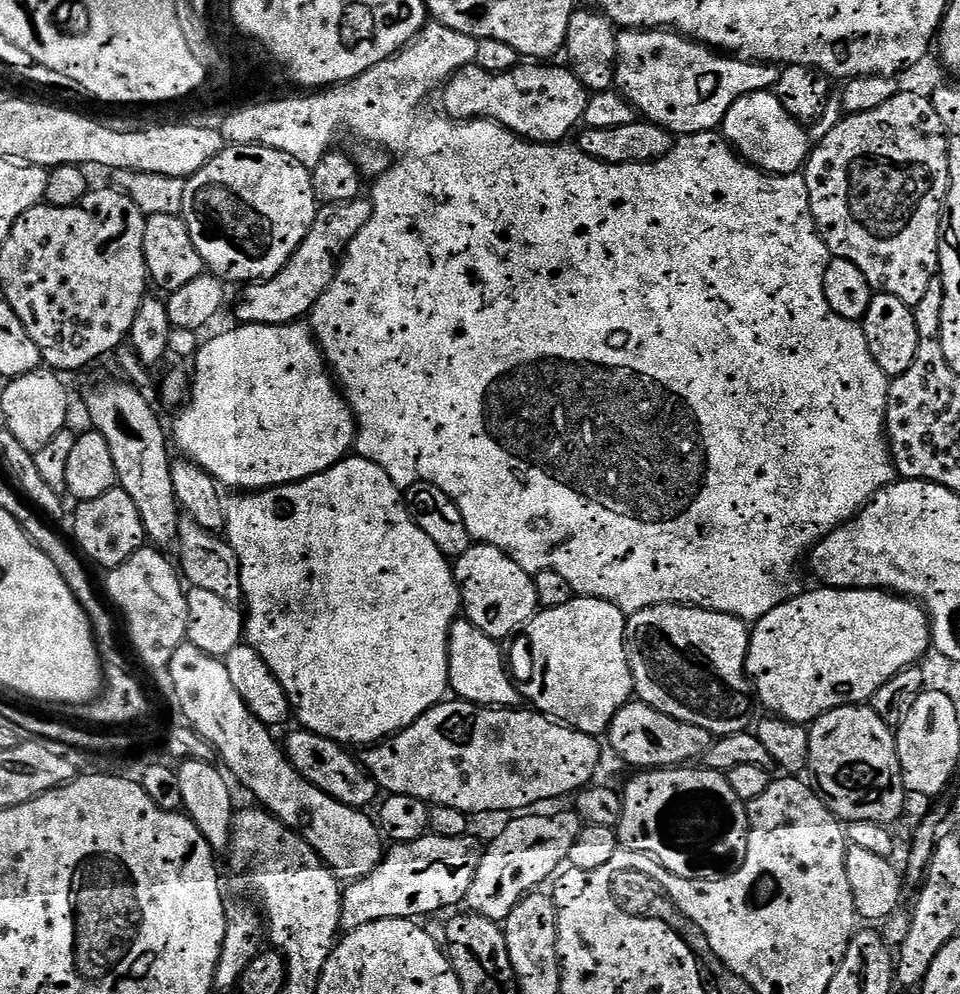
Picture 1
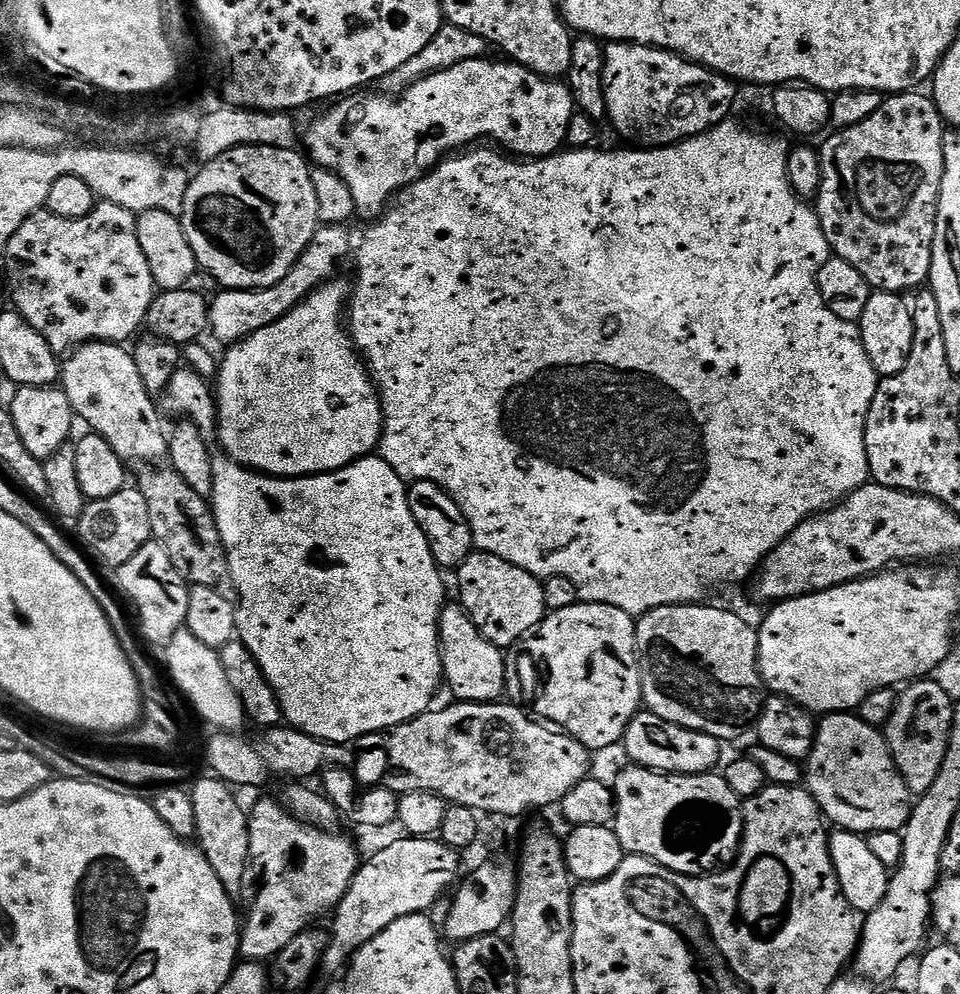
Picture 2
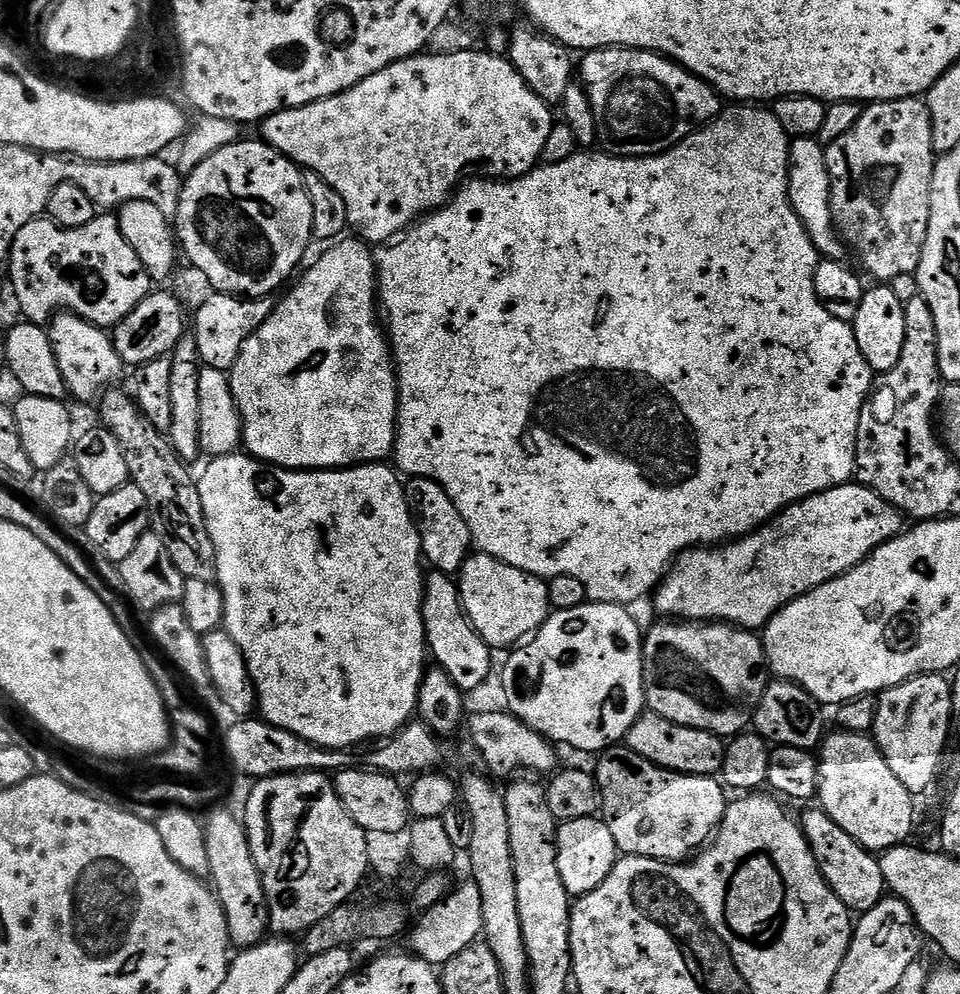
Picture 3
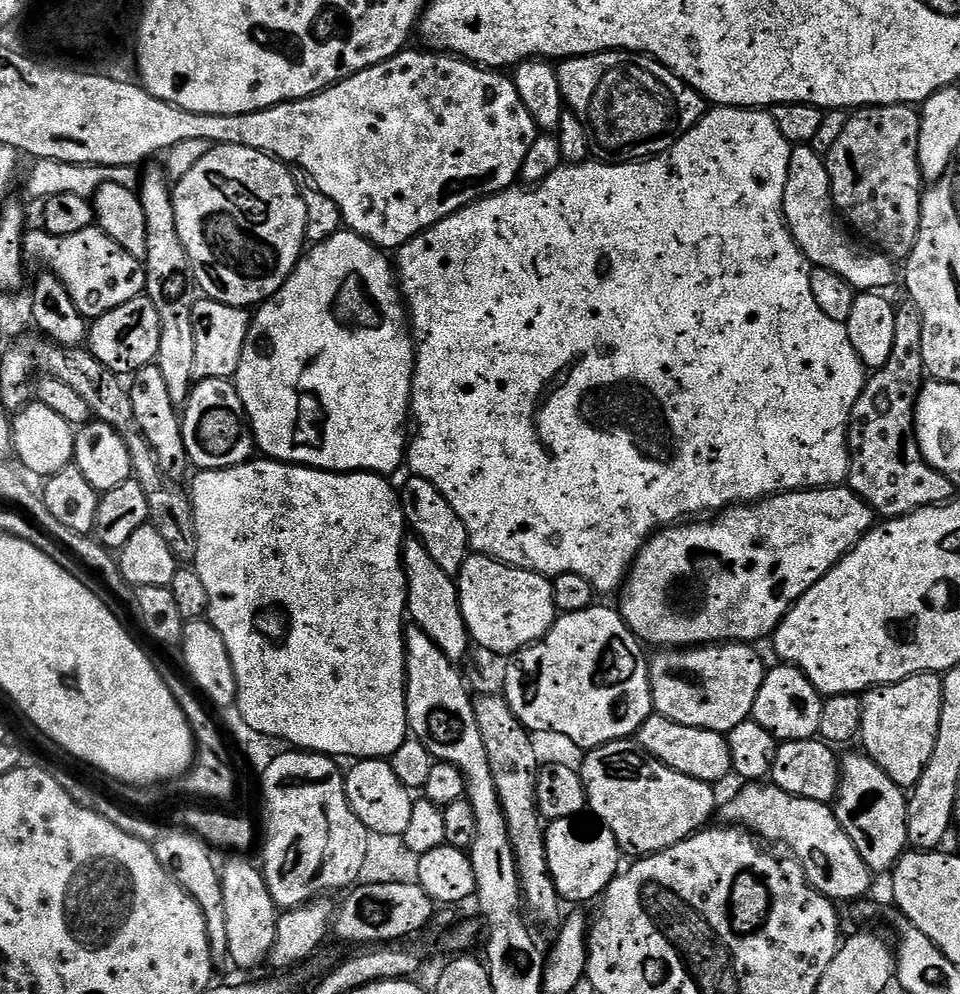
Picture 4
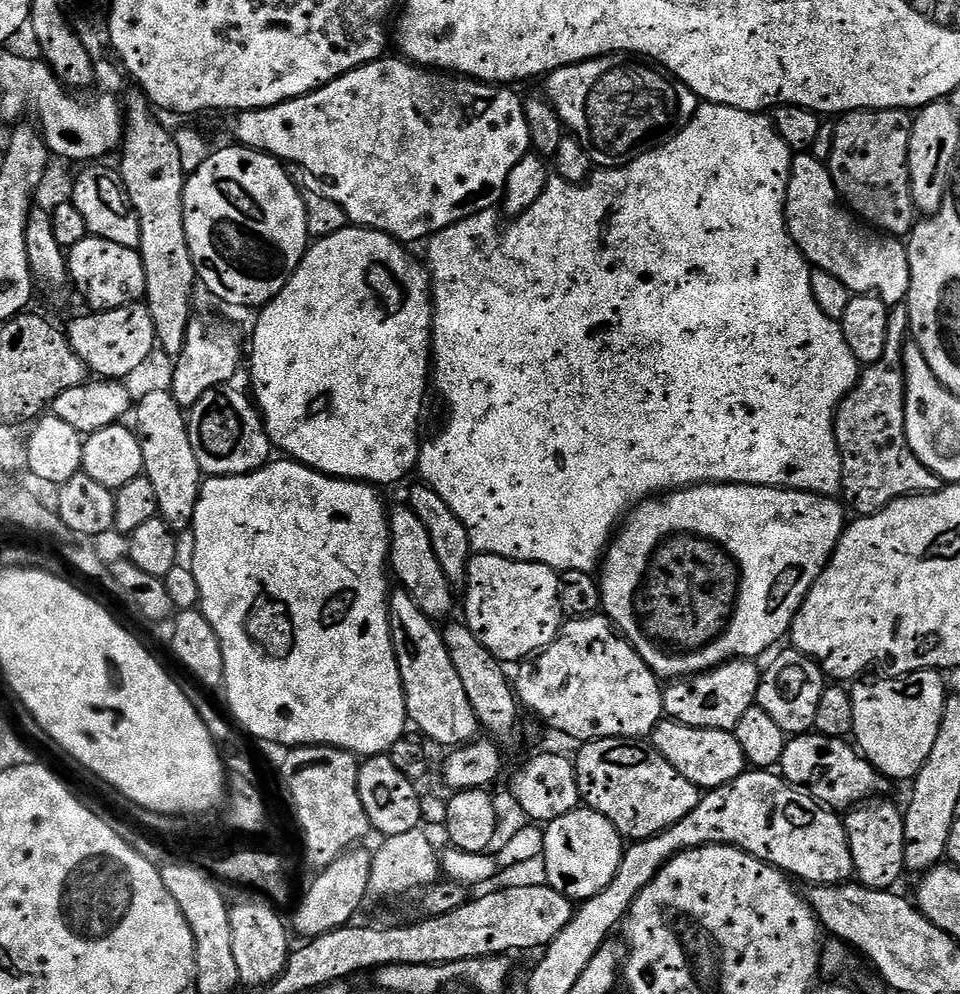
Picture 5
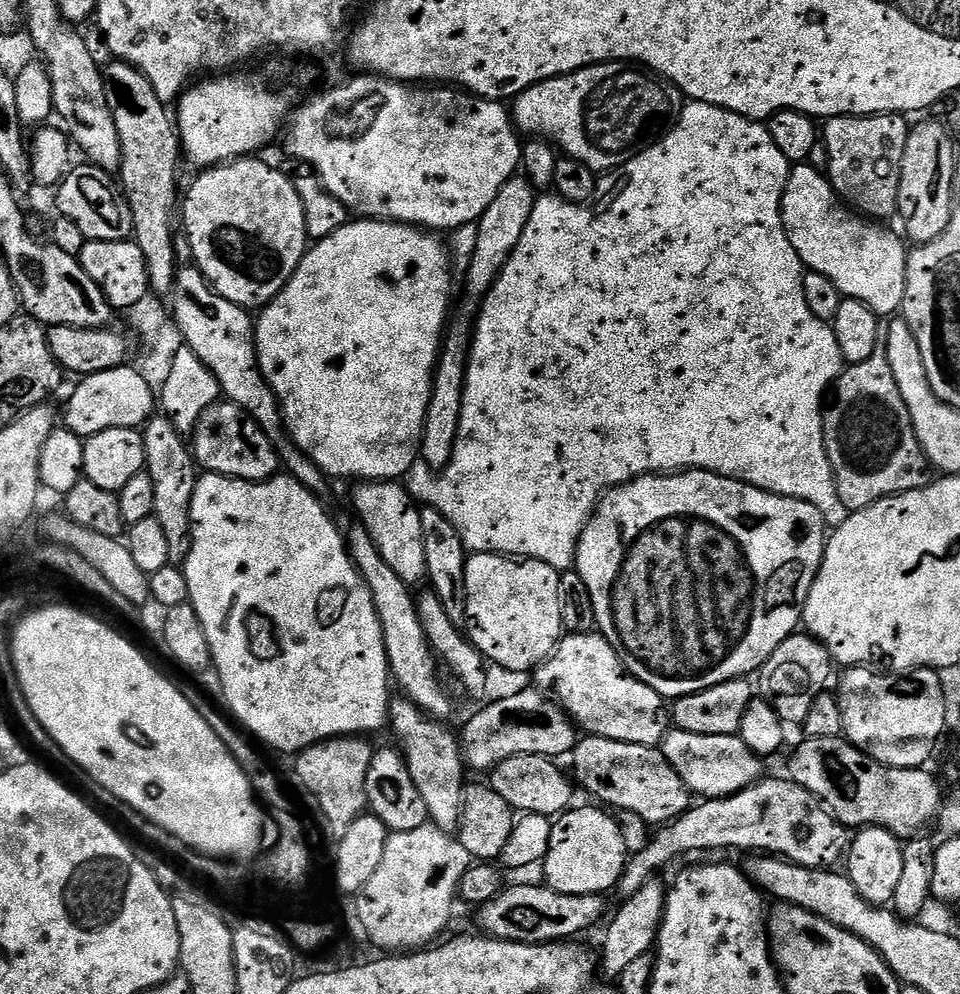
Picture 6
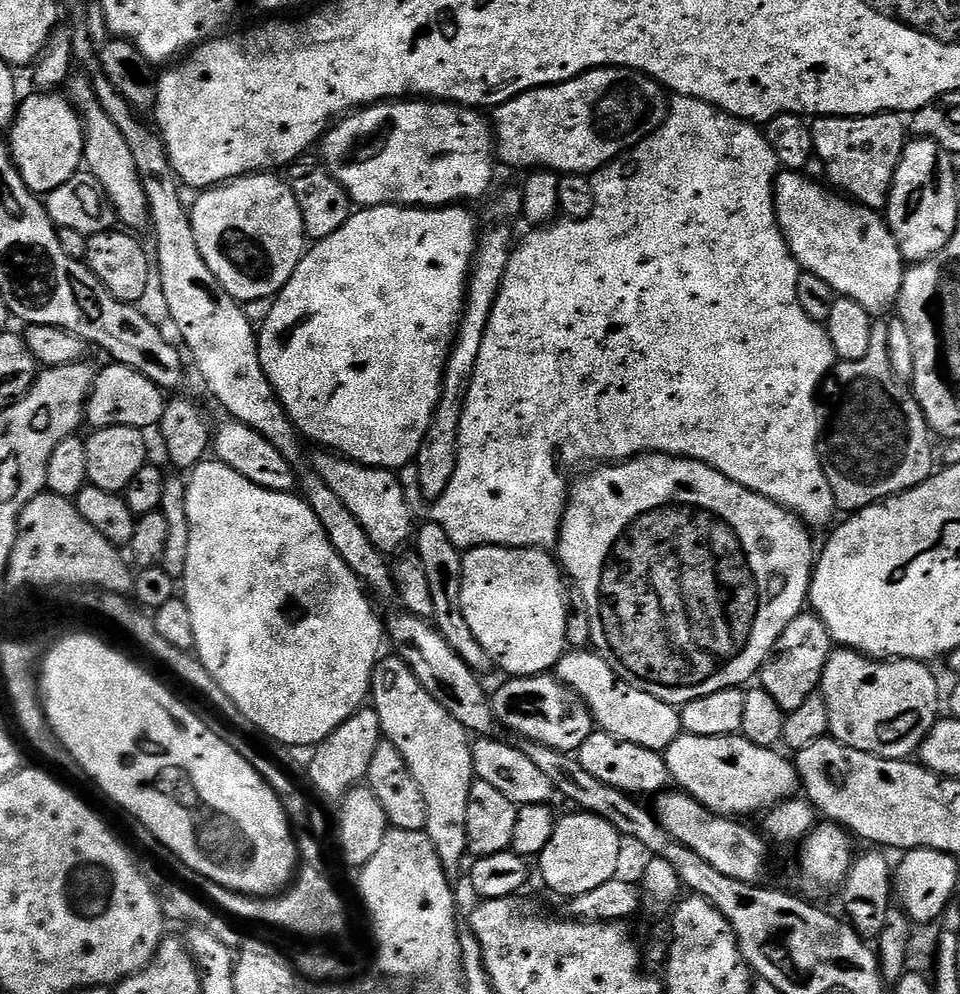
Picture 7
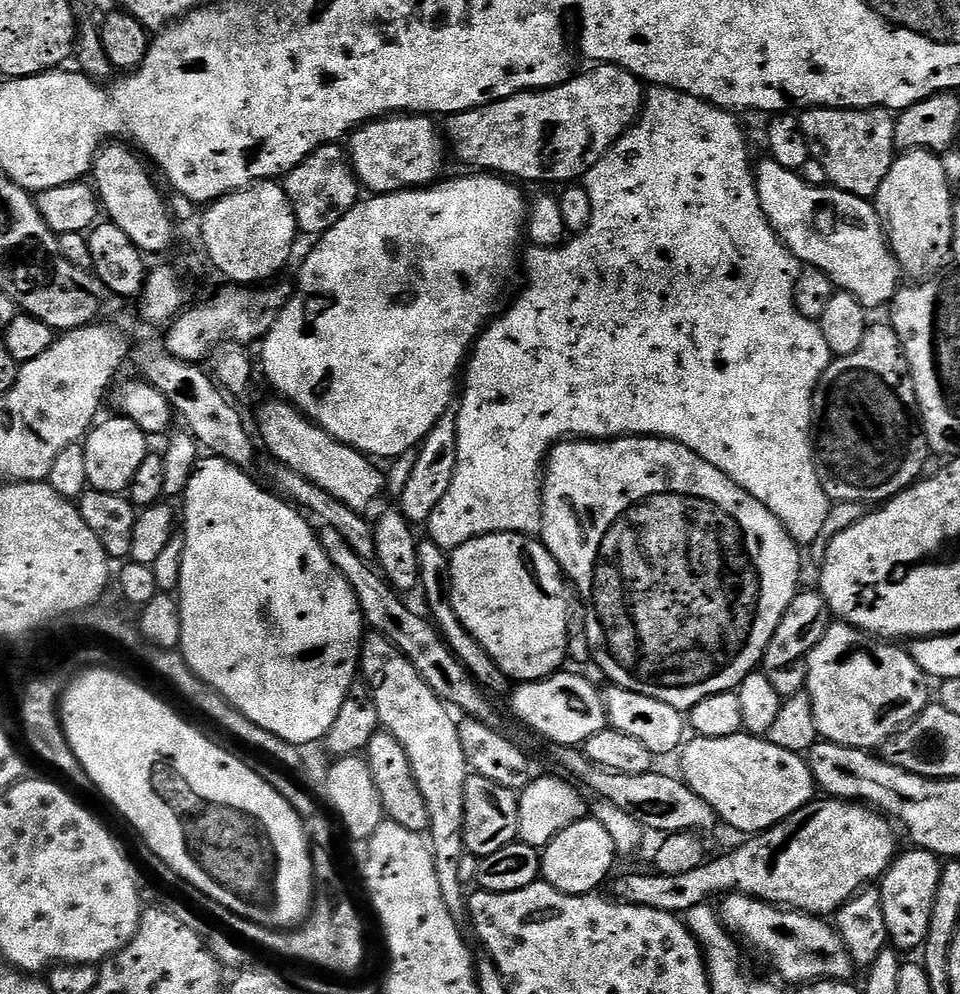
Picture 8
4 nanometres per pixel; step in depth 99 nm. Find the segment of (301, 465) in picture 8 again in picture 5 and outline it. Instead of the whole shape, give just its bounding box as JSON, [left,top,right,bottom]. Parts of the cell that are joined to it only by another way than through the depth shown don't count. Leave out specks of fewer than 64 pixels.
[388,507,453,618]

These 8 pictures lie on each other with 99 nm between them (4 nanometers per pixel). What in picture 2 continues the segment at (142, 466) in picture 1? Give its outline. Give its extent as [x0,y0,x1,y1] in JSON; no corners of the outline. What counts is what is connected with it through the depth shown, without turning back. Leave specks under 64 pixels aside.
[58,342,168,466]

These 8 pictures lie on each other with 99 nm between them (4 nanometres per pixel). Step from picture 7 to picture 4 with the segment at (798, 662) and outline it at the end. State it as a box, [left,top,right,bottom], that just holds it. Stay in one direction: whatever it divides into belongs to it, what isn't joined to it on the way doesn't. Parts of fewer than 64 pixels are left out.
[751,662,825,741]

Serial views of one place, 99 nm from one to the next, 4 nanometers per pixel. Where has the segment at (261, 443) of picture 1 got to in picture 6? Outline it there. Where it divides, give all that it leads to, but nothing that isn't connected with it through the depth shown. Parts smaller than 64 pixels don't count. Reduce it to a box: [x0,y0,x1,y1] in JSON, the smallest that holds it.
[255,218,452,482]

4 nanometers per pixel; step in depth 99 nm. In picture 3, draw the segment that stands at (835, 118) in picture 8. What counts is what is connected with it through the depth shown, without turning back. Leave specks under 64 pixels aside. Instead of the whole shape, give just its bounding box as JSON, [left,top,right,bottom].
[824,99,937,282]

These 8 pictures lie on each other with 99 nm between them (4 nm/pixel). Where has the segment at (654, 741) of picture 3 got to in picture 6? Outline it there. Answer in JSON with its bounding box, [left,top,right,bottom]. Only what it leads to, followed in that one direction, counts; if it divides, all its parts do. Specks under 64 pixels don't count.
[662,727,761,800]

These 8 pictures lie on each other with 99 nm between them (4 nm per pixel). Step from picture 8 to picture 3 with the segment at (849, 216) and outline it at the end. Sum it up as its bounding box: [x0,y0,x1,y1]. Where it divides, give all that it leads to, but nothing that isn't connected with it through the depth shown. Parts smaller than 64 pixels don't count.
[788,138,846,259]

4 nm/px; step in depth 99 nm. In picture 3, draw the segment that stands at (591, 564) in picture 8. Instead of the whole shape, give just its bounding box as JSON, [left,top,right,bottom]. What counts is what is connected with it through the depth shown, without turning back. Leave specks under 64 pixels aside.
[654,482,905,630]

